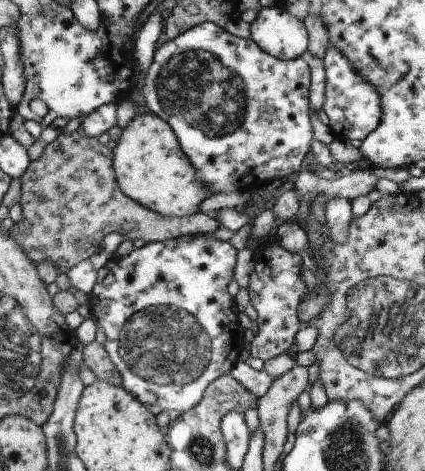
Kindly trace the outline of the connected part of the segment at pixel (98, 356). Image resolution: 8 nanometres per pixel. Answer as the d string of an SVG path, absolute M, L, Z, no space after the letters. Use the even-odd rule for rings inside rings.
M97 341L83 343L83 363L94 372L98 381L122 386L118 367L112 362L103 344Z

